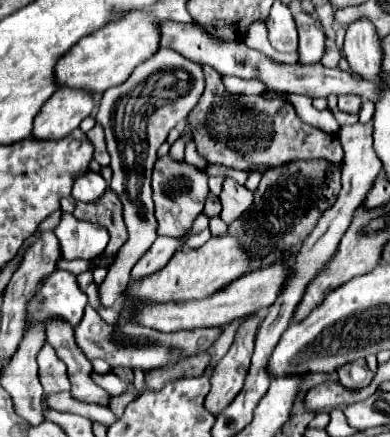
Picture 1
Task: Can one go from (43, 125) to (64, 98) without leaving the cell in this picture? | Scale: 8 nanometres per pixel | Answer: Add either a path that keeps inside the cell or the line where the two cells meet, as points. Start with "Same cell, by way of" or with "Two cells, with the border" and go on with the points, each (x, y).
Same cell, by way of (59, 114)

